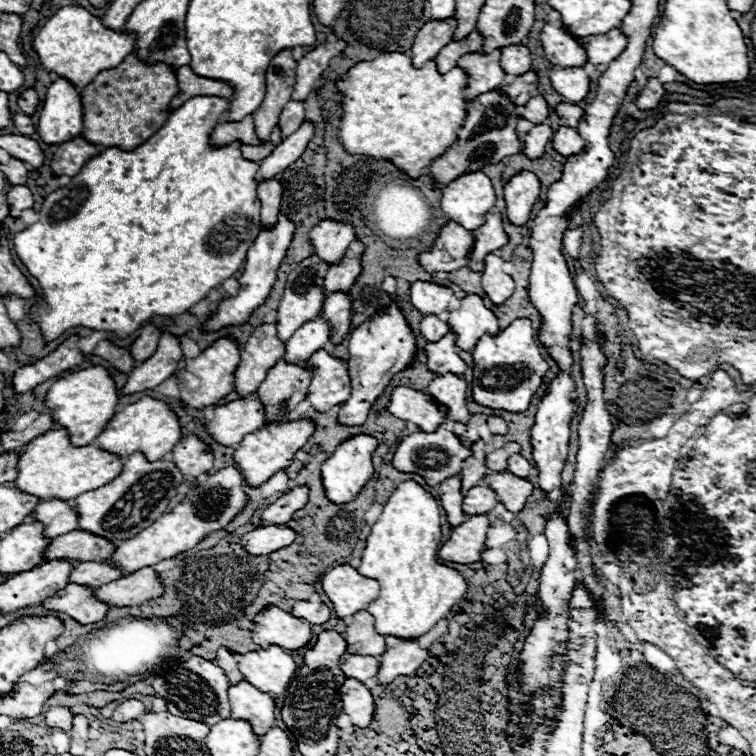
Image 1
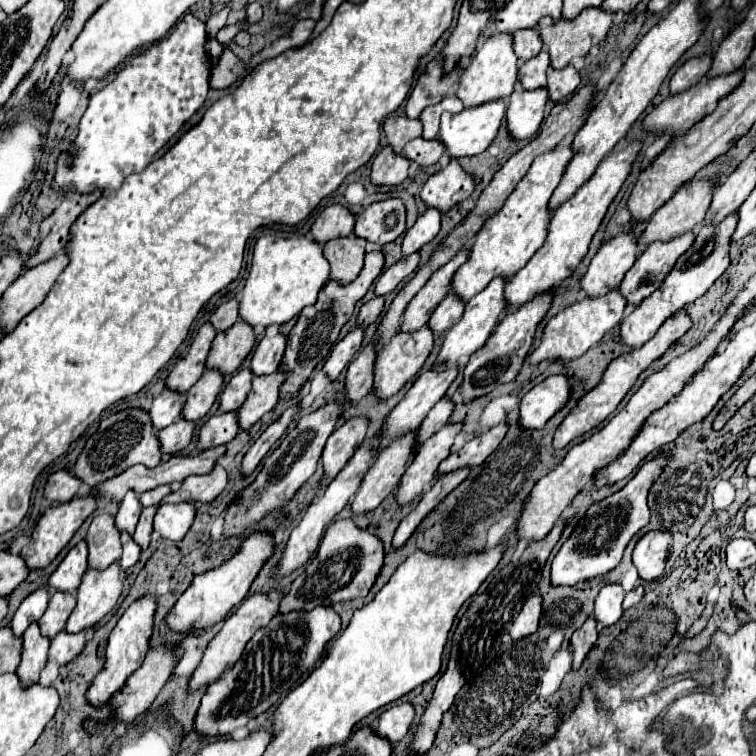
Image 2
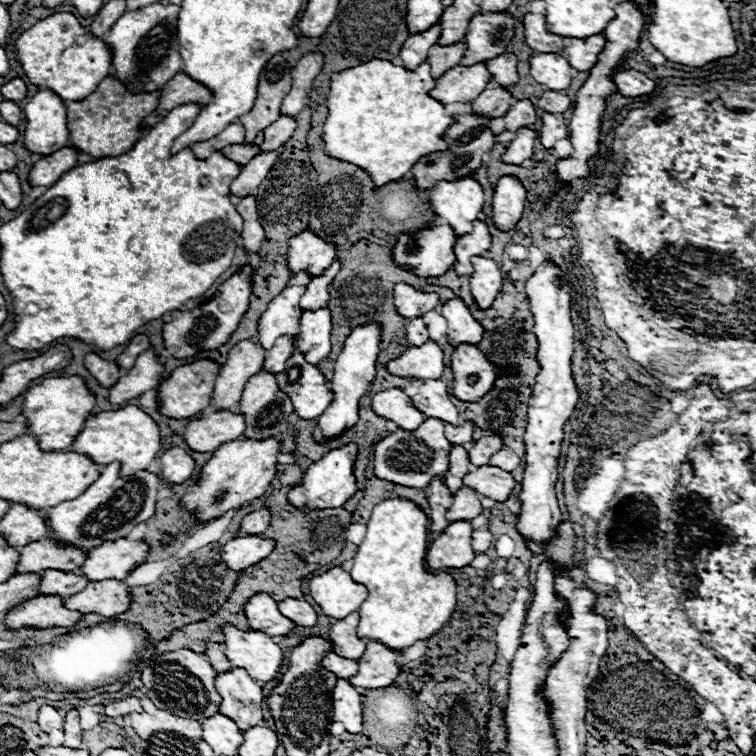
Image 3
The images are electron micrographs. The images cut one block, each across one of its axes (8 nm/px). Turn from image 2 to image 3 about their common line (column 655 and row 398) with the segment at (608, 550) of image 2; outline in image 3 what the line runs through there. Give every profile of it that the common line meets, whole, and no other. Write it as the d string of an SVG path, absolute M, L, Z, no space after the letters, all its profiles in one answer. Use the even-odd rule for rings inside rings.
M460 344L452 354L450 368L454 374L452 394L462 402L476 402L486 396L500 374L500 368L476 344Z

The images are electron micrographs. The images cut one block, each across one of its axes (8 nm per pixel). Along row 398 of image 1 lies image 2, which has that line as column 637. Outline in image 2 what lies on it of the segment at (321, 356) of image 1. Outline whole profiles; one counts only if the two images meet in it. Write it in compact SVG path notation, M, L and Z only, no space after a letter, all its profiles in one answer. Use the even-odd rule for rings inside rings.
M732 212L728 218L724 218L724 222L700 226L698 236L696 236L692 248L678 258L676 266L674 266L672 272L666 276L664 284L662 284L656 292L652 292L648 298L644 298L644 300L640 302L640 306L638 306L630 316L626 316L626 318L622 320L622 324L620 324L620 330L622 330L620 340L622 340L626 346L638 348L638 346L642 346L644 342L648 342L648 340L656 334L658 326L660 326L666 318L670 318L674 312L682 310L686 304L690 304L690 302L694 302L696 298L700 298L700 296L724 274L724 270L726 270L728 264L730 264L728 248L730 248L730 238L732 238L732 234L734 234L734 230L736 230L736 222L738 222L736 214L738 214L738 212Z

